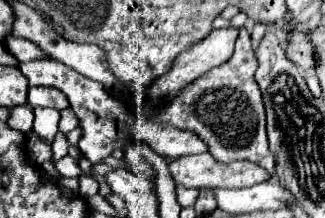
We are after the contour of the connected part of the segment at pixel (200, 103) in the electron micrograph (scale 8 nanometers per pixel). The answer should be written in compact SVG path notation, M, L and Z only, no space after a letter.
M242 27L236 41L236 51L226 63L210 69L206 75L186 85L174 99L166 101L158 109L142 109L142 115L176 129L198 133L198 137L210 147L210 153L224 163L246 159L258 163L260 167L268 169L270 175L274 175L274 155L268 149L266 139L264 103L254 81L254 71L256 55L250 43L250 33L246 27Z

